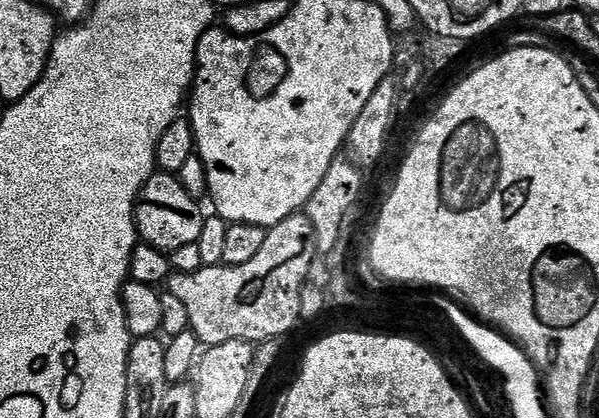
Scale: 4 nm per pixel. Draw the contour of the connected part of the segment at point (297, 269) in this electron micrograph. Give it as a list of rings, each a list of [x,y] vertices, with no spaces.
[[[298,212],[283,219],[277,226],[268,229],[260,253],[244,266],[204,265],[197,271],[172,273],[166,289],[184,303],[188,311],[193,333],[200,345],[211,347],[229,341],[249,341],[259,343],[265,340],[286,337],[302,319],[301,294],[304,282],[314,269],[318,257],[315,230],[306,213]]]

